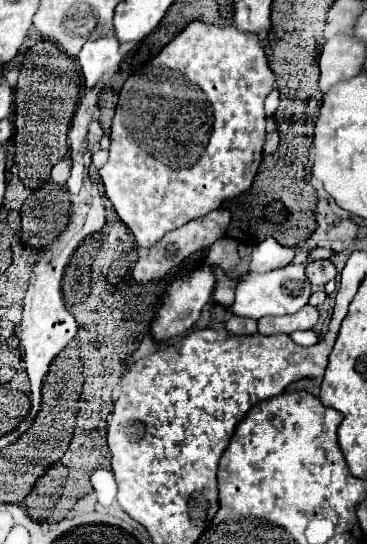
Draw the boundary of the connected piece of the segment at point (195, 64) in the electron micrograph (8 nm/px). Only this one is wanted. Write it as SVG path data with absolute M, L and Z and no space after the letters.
M203 21L189 23L171 43L167 43L157 57L153 57L149 63L139 67L123 85L119 93L119 103L115 109L113 125L111 125L111 147L109 147L109 161L101 167L101 179L105 185L105 195L113 203L119 219L131 229L135 235L135 241L139 247L151 247L155 241L159 241L165 233L171 229L177 229L185 225L187 221L195 217L203 217L213 209L219 209L223 201L229 201L241 193L245 193L257 175L261 157L263 157L263 143L265 143L265 111L263 101L269 95L269 91L275 87L275 73L269 69L267 57L263 53L263 47L257 41L257 35L243 33L235 27L219 27L209 25Z

